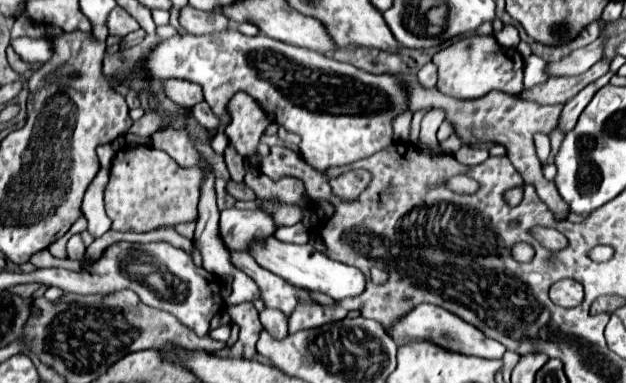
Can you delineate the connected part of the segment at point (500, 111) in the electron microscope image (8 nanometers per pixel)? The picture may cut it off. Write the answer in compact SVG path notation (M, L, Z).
M398 75L398 77L402 77L408 83L408 101L410 101L412 111L422 109L422 107L446 111L446 121L458 131L464 145L478 143L478 141L492 141L492 143L506 147L506 155L512 161L512 165L520 171L520 175L526 183L536 187L538 197L550 207L554 217L558 217L558 219L568 217L568 205L564 205L564 201L560 201L556 185L546 179L536 179L536 171L540 173L542 165L540 165L540 159L536 155L536 145L534 145L536 133L550 135L556 129L564 105L540 105L536 101L528 101L520 95L508 95L504 91L492 91L486 97L462 101L462 99L454 99L454 97L444 97L438 89L420 87L418 79L412 75Z

